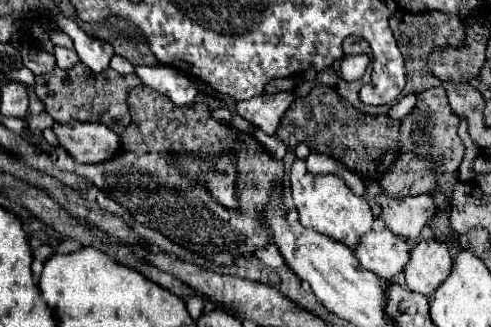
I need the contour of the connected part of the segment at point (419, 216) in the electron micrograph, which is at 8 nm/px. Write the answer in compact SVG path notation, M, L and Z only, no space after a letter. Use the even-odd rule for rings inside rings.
M374 183L368 187L368 195L382 205L380 219L384 221L386 229L404 239L418 239L422 235L422 229L436 213L436 203L428 193L412 197L408 201L388 201L388 197L382 195L380 185Z

